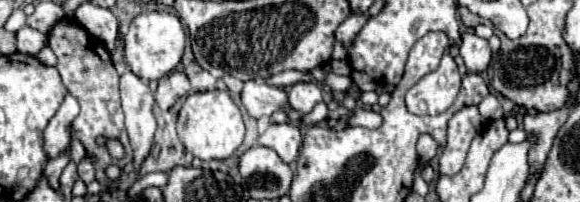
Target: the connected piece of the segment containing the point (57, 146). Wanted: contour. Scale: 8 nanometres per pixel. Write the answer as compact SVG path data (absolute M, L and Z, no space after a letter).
M67 94L61 108L57 110L57 114L51 118L51 122L47 124L45 128L45 154L47 158L57 158L59 154L63 154L67 148L69 148L69 142L71 142L71 136L69 136L69 124L73 122L73 118L79 114L79 106L77 106L77 100Z

